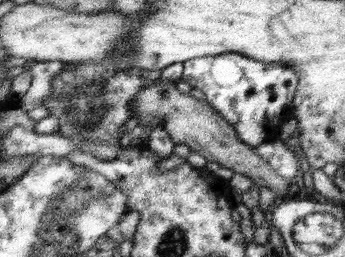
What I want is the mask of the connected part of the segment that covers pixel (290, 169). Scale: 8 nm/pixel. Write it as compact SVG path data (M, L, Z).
M281 139L270 140L268 143L254 147L254 149L273 167L277 174L284 176L284 179L292 180L298 177L300 169L298 169L297 157Z

